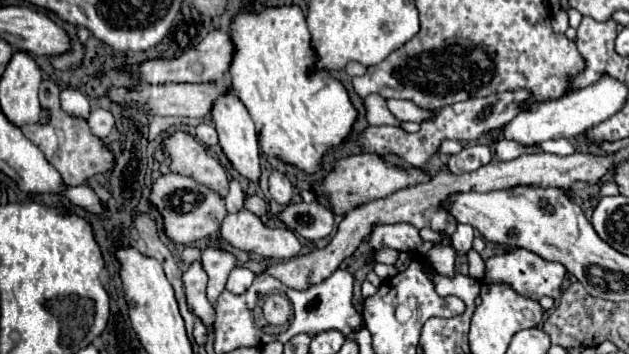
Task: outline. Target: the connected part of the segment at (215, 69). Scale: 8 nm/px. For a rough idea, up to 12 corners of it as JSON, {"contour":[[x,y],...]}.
{"contour":[[214,29],[182,57],[134,69],[146,83],[210,83],[228,73],[236,47]]}

